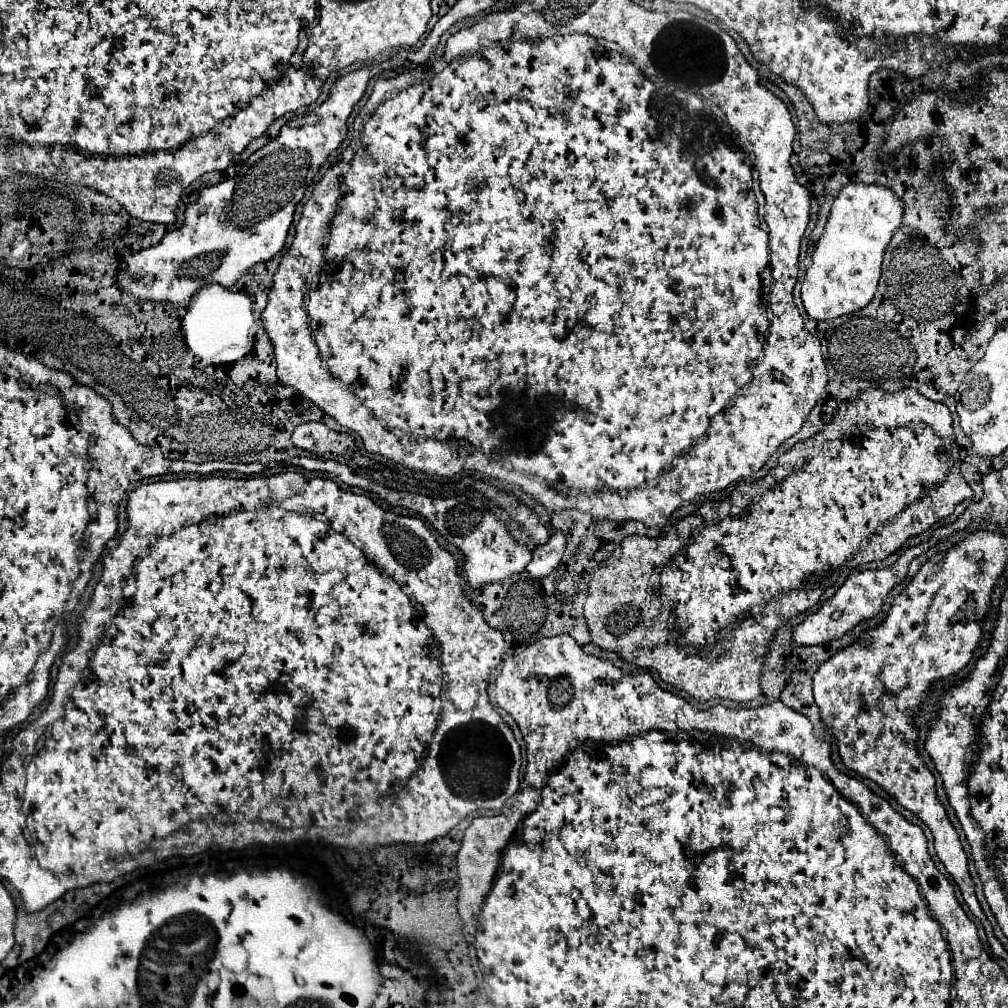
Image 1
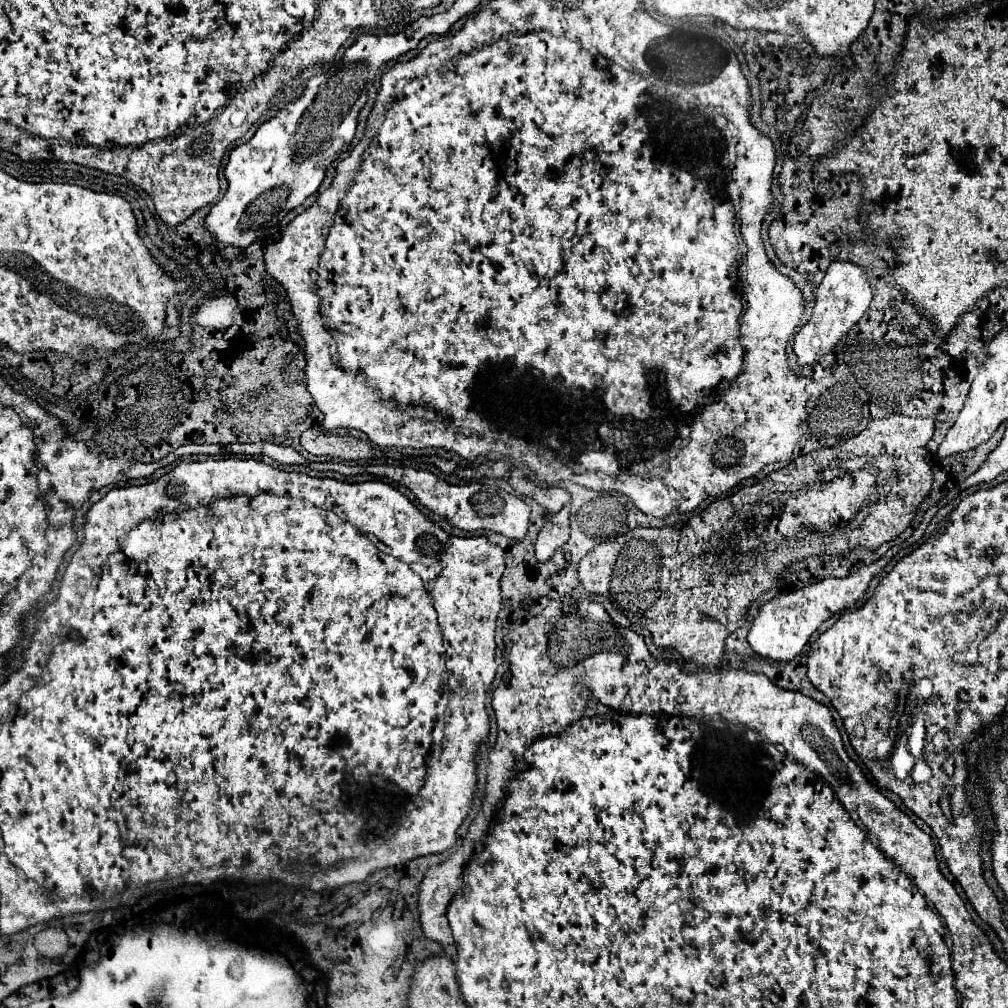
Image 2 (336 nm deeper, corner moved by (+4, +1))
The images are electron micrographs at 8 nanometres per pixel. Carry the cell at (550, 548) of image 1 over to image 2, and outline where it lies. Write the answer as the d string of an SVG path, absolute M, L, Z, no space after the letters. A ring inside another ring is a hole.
M566 504L542 526L536 540L538 562L546 562L556 552L556 548L568 542L568 538L570 538L570 504Z

